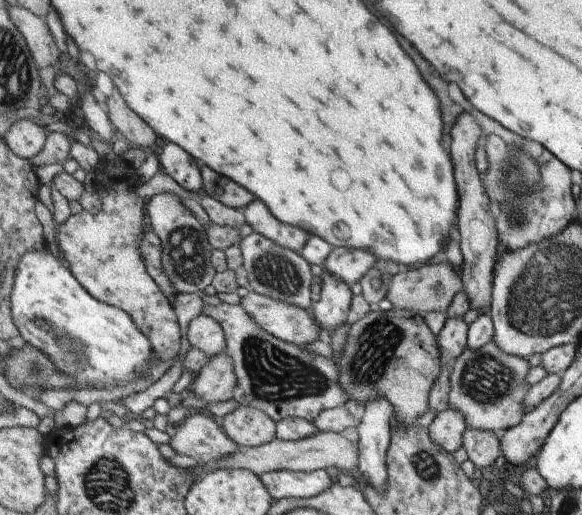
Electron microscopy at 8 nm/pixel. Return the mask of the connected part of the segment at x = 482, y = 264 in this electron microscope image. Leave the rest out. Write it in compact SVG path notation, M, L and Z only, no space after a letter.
M460 113L449 134L452 163L455 166L460 195L459 220L456 223L460 235L458 241L460 241L459 248L462 255L461 291L466 295L470 308L484 309L491 299L492 271L498 257L499 241L490 209L488 209L489 199L484 193L480 177L478 177L479 173L475 168L474 150L481 131L470 113Z

